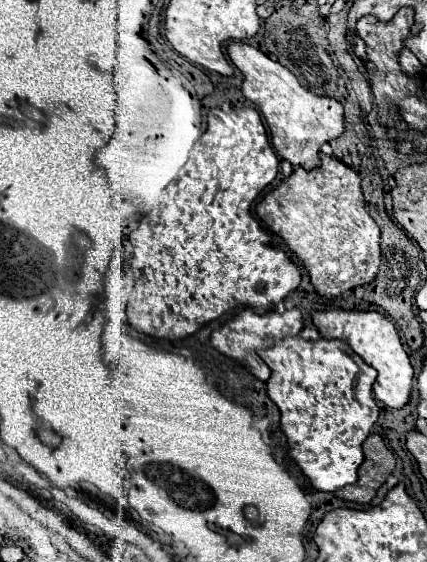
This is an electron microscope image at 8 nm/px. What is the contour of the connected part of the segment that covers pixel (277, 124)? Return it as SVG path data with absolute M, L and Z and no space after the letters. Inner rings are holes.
M233 42L227 48L231 62L243 72L241 92L247 100L257 104L261 116L267 122L273 148L293 166L317 168L321 166L319 148L343 134L343 106L325 96L315 96L305 90L299 80L279 62L271 60L267 54L245 42Z

